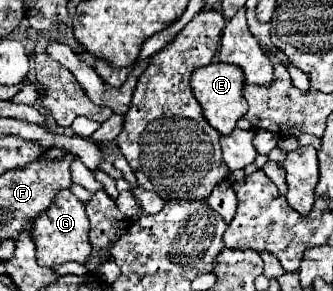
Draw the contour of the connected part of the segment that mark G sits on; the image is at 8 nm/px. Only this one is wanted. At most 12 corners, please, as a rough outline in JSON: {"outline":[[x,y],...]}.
{"outline":[[58,193],[34,221],[38,265],[86,263],[84,203]]}

